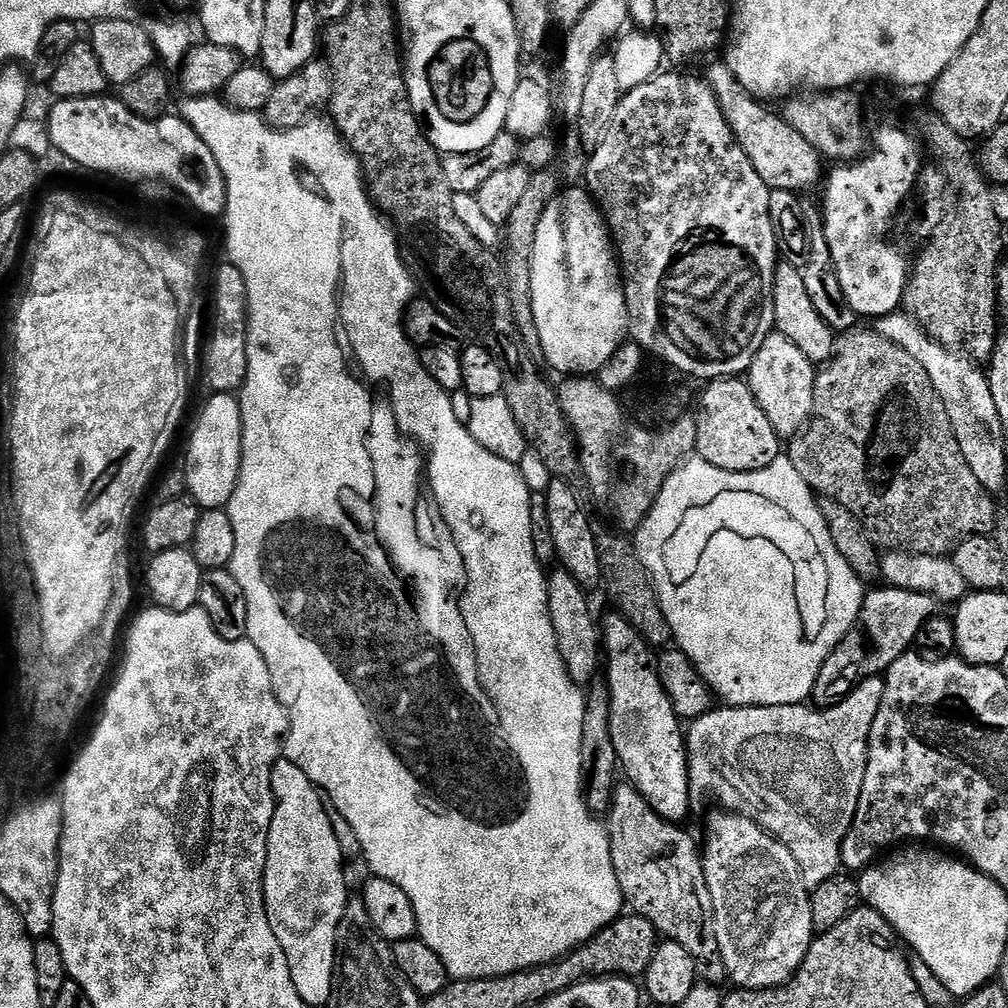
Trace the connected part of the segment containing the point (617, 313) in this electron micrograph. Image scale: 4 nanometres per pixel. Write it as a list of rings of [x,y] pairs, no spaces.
[[[580,186],[561,191],[546,206],[542,222],[538,222],[532,269],[526,273],[526,280],[532,287],[532,320],[536,323],[536,336],[540,339],[540,348],[549,366],[556,372],[565,372],[563,375],[568,378],[588,378],[599,373],[606,362],[610,362],[612,355],[625,343],[630,325],[612,233],[604,222],[604,215],[596,207],[595,200],[583,187],[576,187]]]

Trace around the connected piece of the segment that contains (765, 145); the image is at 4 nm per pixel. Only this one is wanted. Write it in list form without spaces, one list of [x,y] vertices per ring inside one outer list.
[[[717,62],[706,73],[706,79],[722,106],[722,114],[726,118],[738,146],[742,146],[746,158],[750,158],[750,166],[754,166],[754,170],[758,170],[758,178],[762,178],[762,182],[766,182],[768,188],[777,192],[805,194],[804,192],[810,191],[816,183],[816,187],[821,183],[820,164],[822,165],[822,157],[820,153],[814,150],[814,146],[810,146],[810,142],[806,142],[806,138],[802,138],[802,134],[798,134],[798,130],[794,130],[794,126],[790,126],[784,120],[779,111],[771,112],[768,109],[771,107],[767,103],[757,100],[754,96],[749,96],[738,82],[738,78],[734,78],[734,74],[729,70],[728,65],[723,62]]]

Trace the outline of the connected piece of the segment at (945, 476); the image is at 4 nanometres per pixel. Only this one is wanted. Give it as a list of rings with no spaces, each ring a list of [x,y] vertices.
[[[875,330],[845,332],[836,341],[836,351],[827,366],[816,373],[816,389],[814,390],[814,415],[807,428],[799,433],[787,445],[786,454],[790,462],[794,462],[794,470],[802,474],[813,493],[825,500],[836,500],[850,514],[859,518],[860,524],[872,537],[872,543],[884,550],[894,552],[911,552],[914,556],[948,556],[956,545],[970,536],[987,536],[996,530],[997,505],[992,504],[993,497],[981,486],[978,478],[974,478],[974,470],[966,466],[966,458],[962,458],[962,450],[958,446],[958,438],[954,434],[954,426],[950,422],[950,414],[946,414],[946,406],[934,390],[934,382],[930,382],[930,374],[922,370],[922,362],[914,358],[914,354],[906,354],[902,346],[882,338]]]

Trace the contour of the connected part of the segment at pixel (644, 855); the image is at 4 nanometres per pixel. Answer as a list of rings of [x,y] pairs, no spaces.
[[[620,782],[612,793],[612,806],[606,813],[606,827],[610,837],[610,858],[614,874],[618,874],[618,886],[624,895],[624,903],[635,915],[645,916],[664,940],[678,942],[690,953],[696,963],[696,975],[701,981],[713,986],[725,983],[726,973],[722,954],[716,937],[716,919],[710,890],[706,886],[704,861],[698,840],[683,832],[679,823],[663,820],[638,794],[638,790],[627,782]]]

